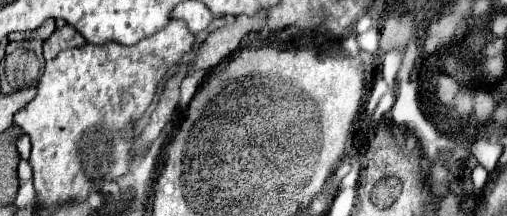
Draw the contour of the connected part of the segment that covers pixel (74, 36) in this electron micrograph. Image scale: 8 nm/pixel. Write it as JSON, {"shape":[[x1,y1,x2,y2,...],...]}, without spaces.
{"shape":[[64,25,62,29,56,29,48,41,43,43,43,55,46,61,54,59,62,49,84,45,84,37,70,25]]}

